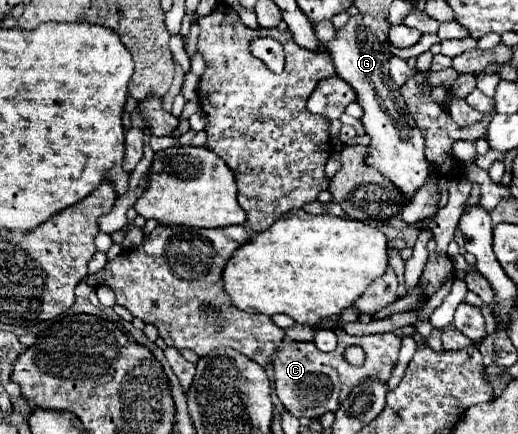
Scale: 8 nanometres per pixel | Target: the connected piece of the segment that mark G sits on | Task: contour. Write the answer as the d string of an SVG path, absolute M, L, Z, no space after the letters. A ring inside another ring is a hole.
M353 16L349 22L337 30L337 36L325 46L337 70L337 76L351 84L357 94L357 102L363 106L365 114L361 118L365 132L371 136L371 152L365 160L369 166L375 166L381 174L385 174L407 198L411 198L427 178L429 162L423 154L423 136L411 116L399 88L393 84L389 76L389 46L387 36L379 28L379 22L373 16Z

